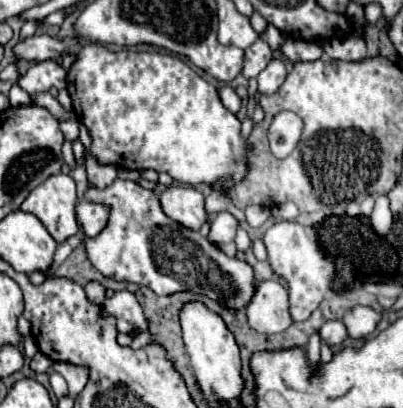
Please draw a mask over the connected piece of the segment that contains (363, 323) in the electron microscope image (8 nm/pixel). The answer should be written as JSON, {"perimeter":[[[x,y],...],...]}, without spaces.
{"perimeter":[[[355,306],[355,308],[351,308],[351,310],[345,312],[343,324],[345,324],[345,328],[347,328],[349,338],[361,340],[361,338],[367,338],[367,336],[375,330],[379,318],[381,318],[381,314],[375,312],[373,308]]]}

